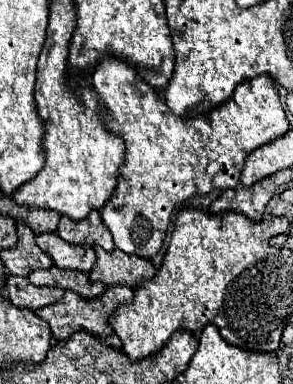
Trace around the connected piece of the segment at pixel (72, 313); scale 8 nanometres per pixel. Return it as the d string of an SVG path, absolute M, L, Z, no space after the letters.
M125 284L107 286L107 290L105 290L105 294L101 294L101 298L91 298L91 300L81 298L81 296L75 294L73 290L67 290L61 300L57 300L55 304L49 304L49 306L37 310L37 314L49 324L49 328L51 328L55 340L65 340L65 338L69 338L75 330L87 330L87 332L91 332L95 338L99 338L101 342L107 342L107 344L113 346L113 348L121 348L121 340L119 340L119 336L113 332L113 328L109 326L107 320L109 320L109 316L113 314L113 310L115 310L117 304L129 304L131 298L133 298L133 290L131 290L129 286L125 286Z

